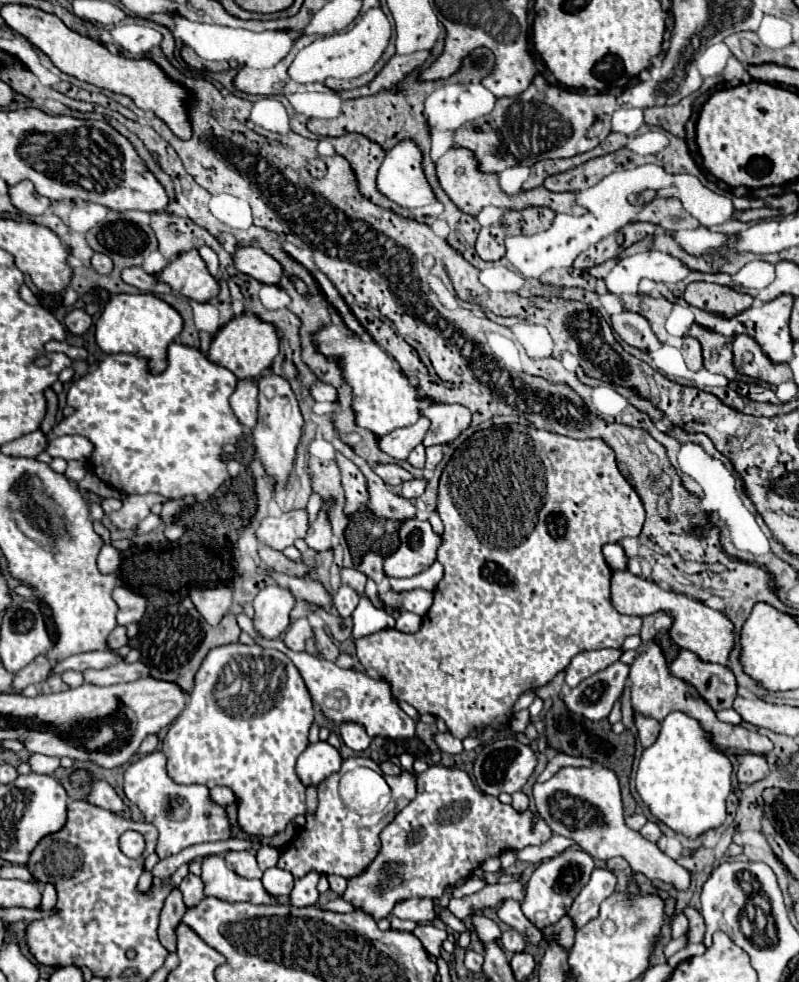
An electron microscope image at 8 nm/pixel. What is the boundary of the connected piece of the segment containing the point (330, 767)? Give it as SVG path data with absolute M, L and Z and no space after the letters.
M316 742L310 744L296 762L296 774L300 776L300 780L310 786L310 784L320 784L326 776L334 774L340 770L342 764L342 756L340 752L328 744L328 742Z

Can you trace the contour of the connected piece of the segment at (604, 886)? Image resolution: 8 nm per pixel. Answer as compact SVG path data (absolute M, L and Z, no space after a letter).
M596 868L592 872L590 882L582 888L582 892L576 896L570 916L576 924L576 928L582 928L586 922L594 920L598 916L602 900L606 900L616 888L616 876L606 868Z

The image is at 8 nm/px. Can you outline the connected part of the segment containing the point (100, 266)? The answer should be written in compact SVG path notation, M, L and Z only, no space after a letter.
M94 254L90 262L98 274L110 274L112 272L112 260L106 254Z

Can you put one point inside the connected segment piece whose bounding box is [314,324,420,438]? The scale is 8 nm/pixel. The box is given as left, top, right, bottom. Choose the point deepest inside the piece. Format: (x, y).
(384, 399)

